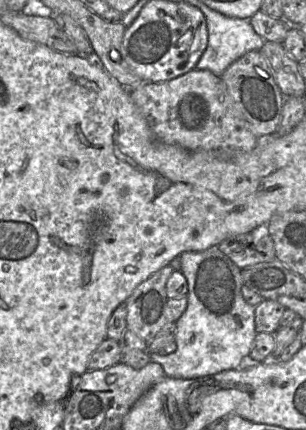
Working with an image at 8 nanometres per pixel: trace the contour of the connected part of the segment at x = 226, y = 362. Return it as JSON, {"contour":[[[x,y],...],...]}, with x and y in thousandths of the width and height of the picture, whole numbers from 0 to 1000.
{"contour":[[[712,570],[657,586],[601,586],[582,600],[588,605],[588,630],[605,642],[614,660],[614,700],[605,723],[572,749],[569,791],[578,809],[549,826],[487,819],[493,840],[523,847],[542,874],[595,881],[690,874],[732,860],[846,844],[810,830],[840,777],[830,747],[837,712],[810,707],[791,688],[788,626],[719,584]]]}

